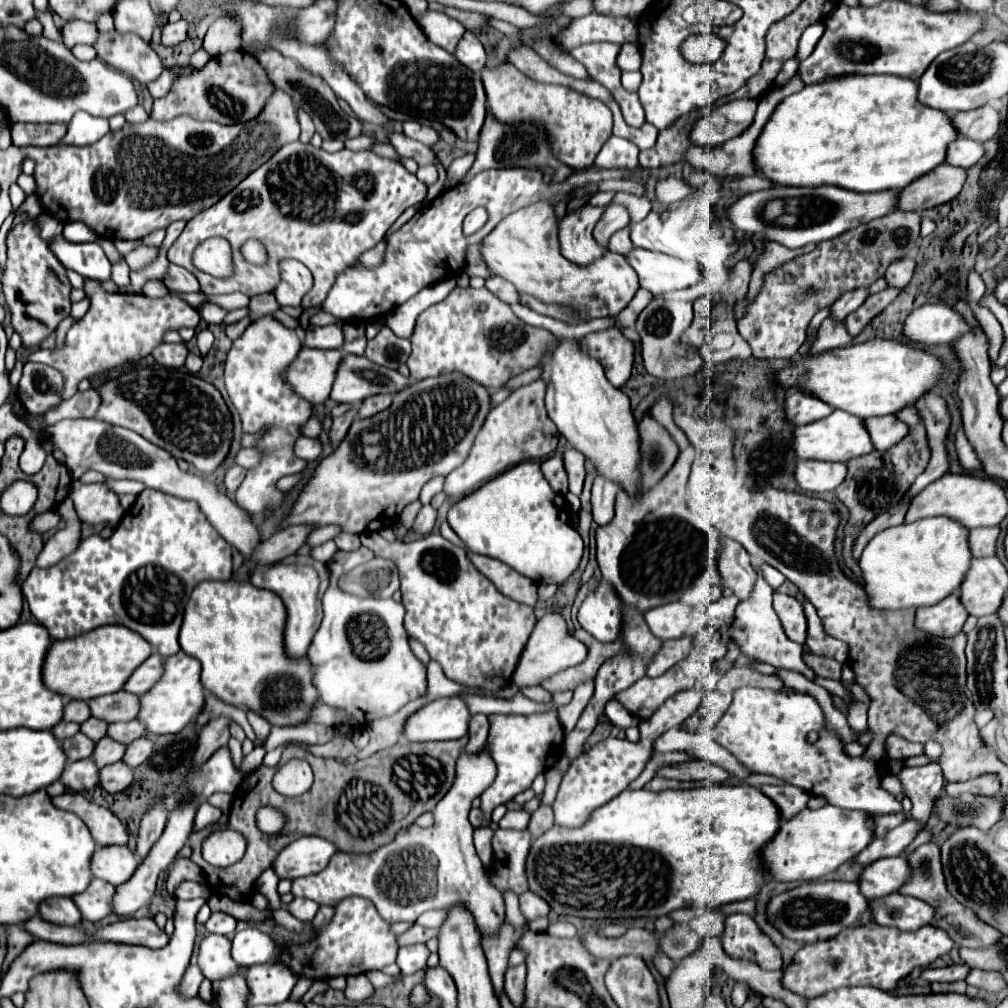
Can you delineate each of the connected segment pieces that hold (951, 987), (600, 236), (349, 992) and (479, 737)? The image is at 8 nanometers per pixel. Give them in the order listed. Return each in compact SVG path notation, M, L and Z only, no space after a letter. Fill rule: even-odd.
M956 981L953 983L937 983L931 985L933 993L958 993L966 994L967 984L965 981Z
M611 201L609 209L605 211L605 219L601 219L601 223L595 227L595 233L593 233L593 235L595 235L595 241L597 241L601 247L607 247L609 237L611 237L615 231L623 229L627 223L629 223L629 213L627 213L627 209L625 209L623 205L619 205L619 203Z
M366 974L347 976L347 986L344 990L347 999L358 1002L369 998L374 993L374 987Z
M471 715L469 719L469 743L465 747L467 753L479 753L487 741L487 735L489 735L489 719L487 715Z

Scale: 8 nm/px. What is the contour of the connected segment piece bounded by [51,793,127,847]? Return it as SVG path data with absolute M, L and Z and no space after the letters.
M63 793L57 797L51 797L51 801L59 809L75 813L89 827L99 847L127 845L127 829L109 809L99 807L93 801L87 801L81 793Z

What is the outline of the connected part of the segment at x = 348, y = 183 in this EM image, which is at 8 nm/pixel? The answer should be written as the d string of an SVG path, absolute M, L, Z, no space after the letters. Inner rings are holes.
M295 141L281 147L273 159L243 179L219 203L195 215L171 245L169 261L195 271L193 275L199 279L199 285L207 295L241 291L253 297L271 293L279 285L279 261L297 259L315 279L313 289L303 299L303 307L315 307L327 297L335 277L343 269L357 263L361 253L375 247L383 237L386 239L413 217L422 207L425 195L427 185L411 175L399 161L379 157L373 151L341 149L337 153L327 153ZM249 191L251 199L255 197L251 207L247 207ZM329 207L335 211L331 219ZM215 235L225 237L231 243L235 257L235 273L225 279L201 273L191 263L195 247ZM251 237L267 245L267 265L255 267L241 259L239 247Z

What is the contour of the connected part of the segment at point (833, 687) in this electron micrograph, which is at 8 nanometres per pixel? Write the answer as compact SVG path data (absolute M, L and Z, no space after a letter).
M817 676L814 682L827 689L830 693L833 693L844 700L851 699L850 692L841 681L823 679L822 677Z

